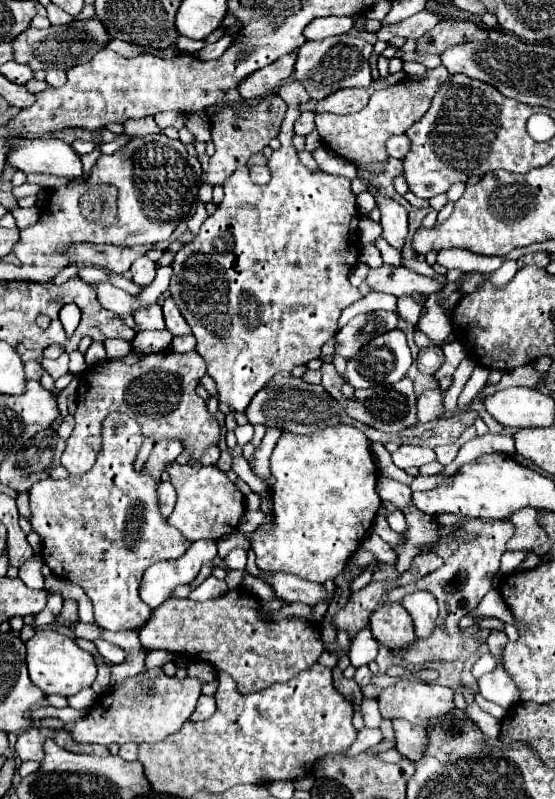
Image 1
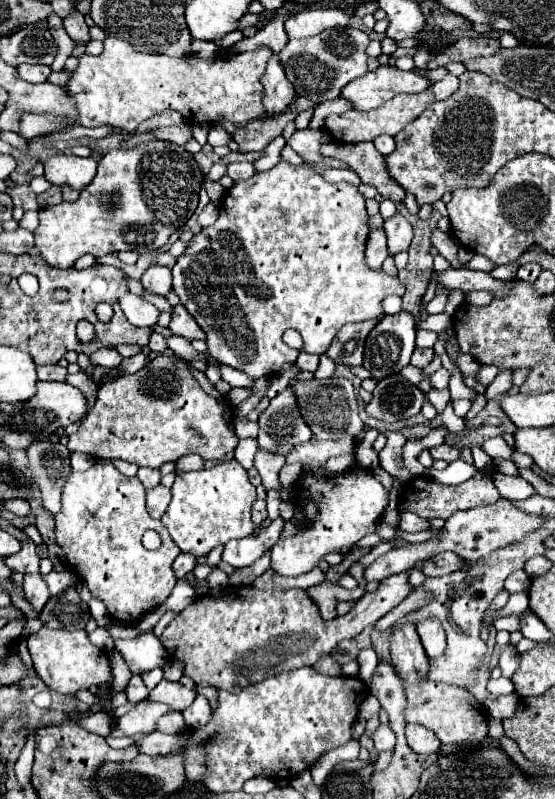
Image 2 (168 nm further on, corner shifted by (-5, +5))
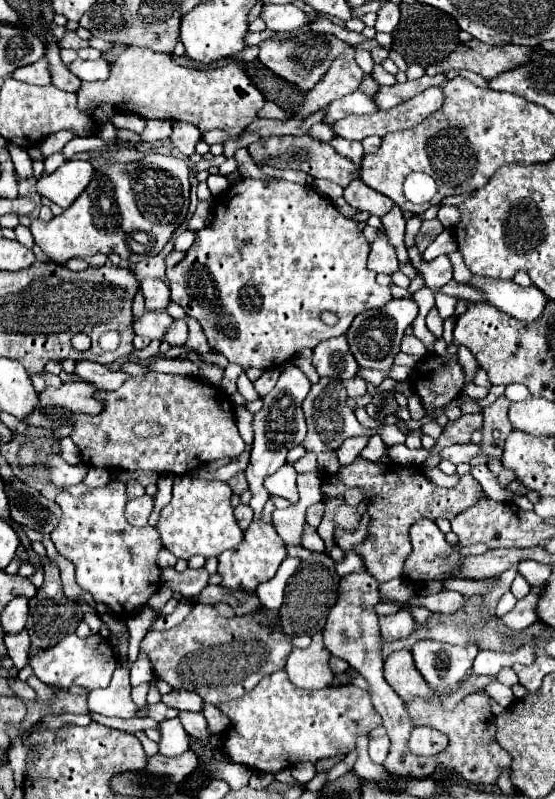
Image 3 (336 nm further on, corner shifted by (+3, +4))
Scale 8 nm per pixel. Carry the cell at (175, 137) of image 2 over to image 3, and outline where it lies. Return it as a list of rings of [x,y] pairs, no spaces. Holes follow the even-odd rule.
[[[176,121],[170,141],[174,143],[174,147],[184,153],[184,155],[192,155],[194,153],[194,145],[202,139],[202,133],[198,131],[198,127],[186,123],[186,121]]]

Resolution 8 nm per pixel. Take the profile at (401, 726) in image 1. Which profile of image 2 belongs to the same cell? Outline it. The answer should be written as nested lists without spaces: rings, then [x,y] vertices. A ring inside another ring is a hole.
[[[416,724],[406,726],[406,740],[416,754],[432,754],[432,752],[438,752],[440,748],[440,740],[436,738],[436,734]]]

